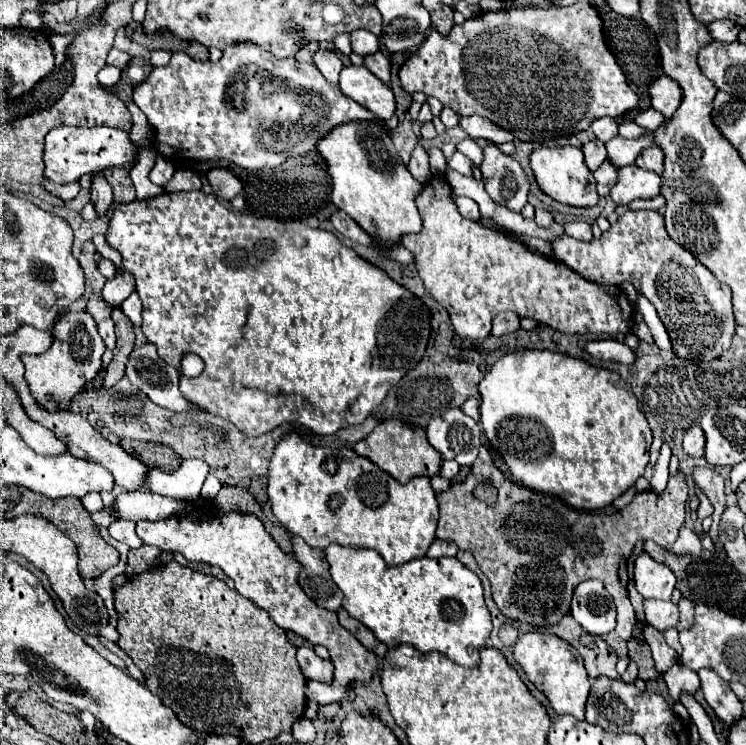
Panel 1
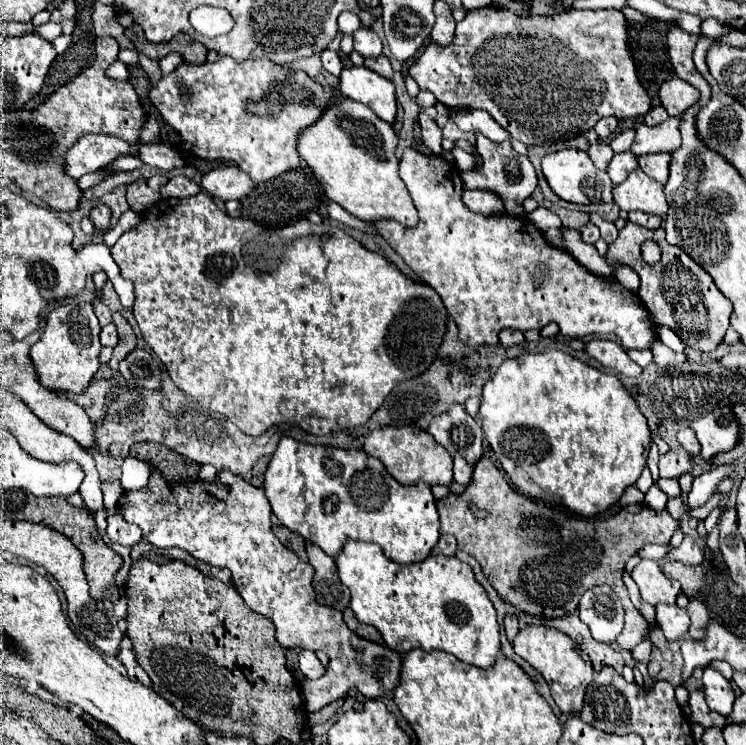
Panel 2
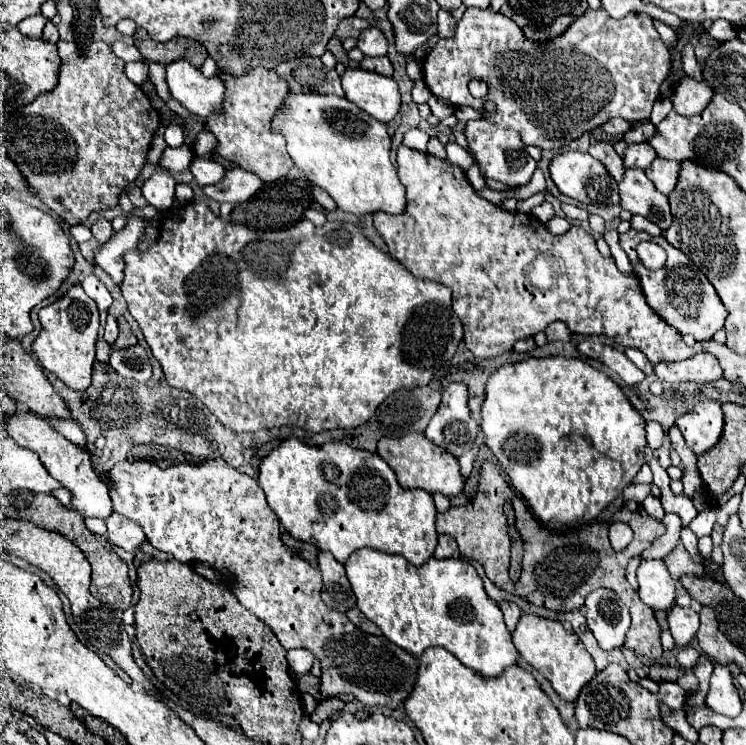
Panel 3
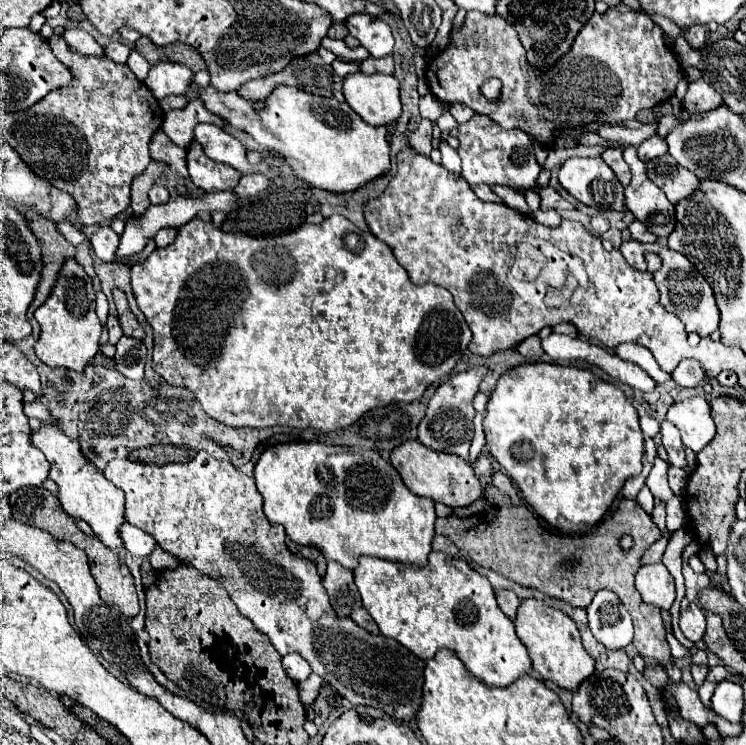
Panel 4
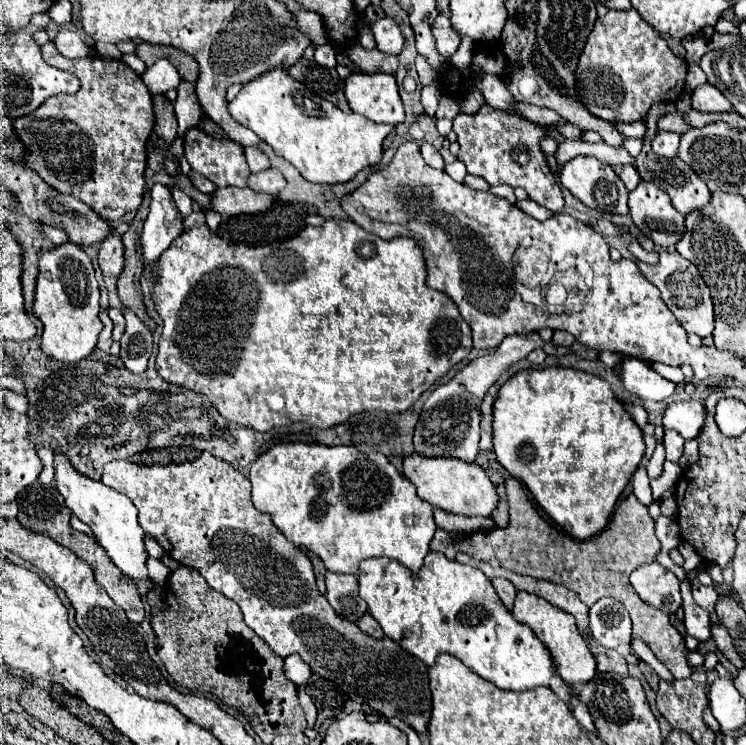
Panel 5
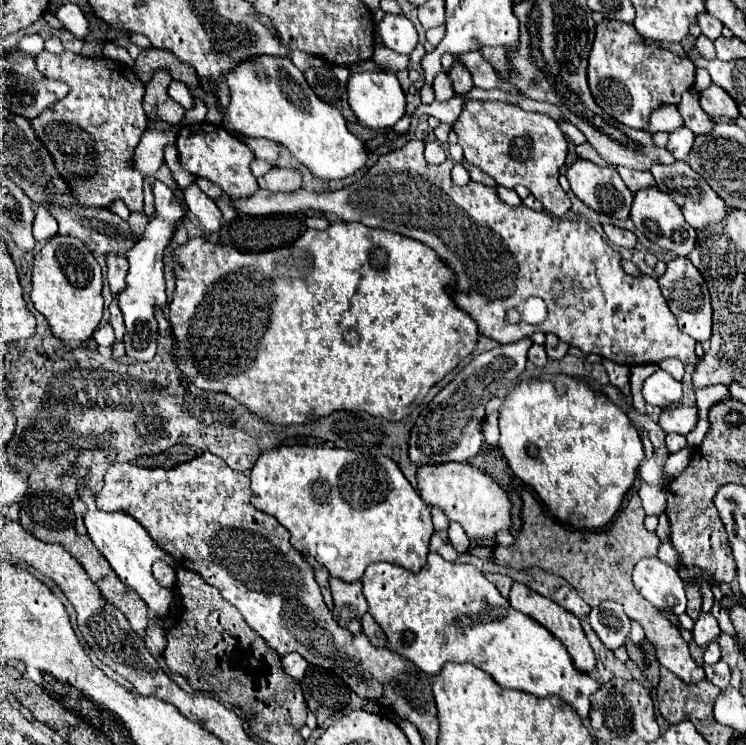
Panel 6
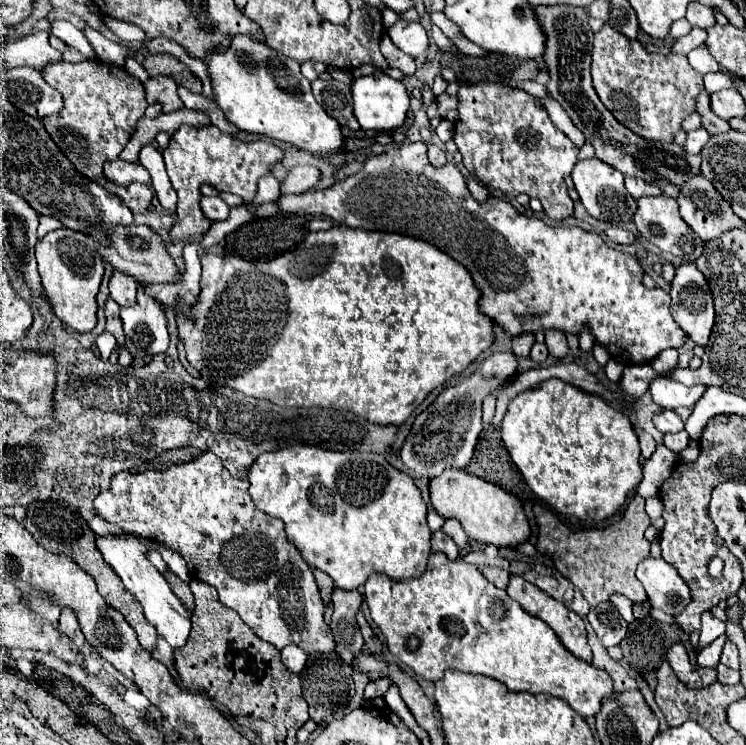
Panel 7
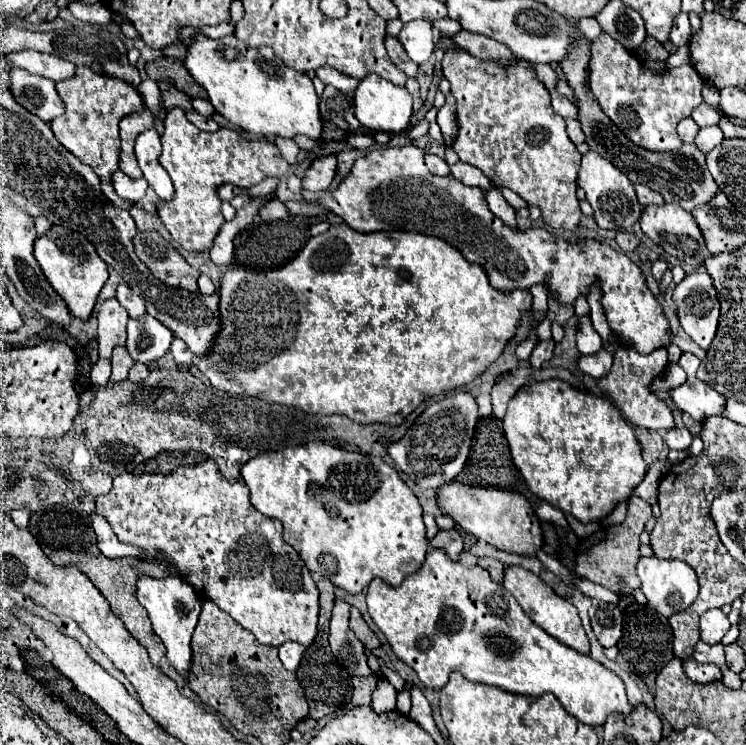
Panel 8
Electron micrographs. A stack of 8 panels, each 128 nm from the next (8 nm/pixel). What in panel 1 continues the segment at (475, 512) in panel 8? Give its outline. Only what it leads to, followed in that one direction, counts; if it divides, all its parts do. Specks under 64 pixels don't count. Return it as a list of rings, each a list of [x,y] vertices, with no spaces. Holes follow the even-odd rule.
[[[396,418],[384,420],[380,422],[372,434],[360,442],[354,444],[354,452],[358,456],[364,456],[368,460],[372,460],[376,466],[380,466],[384,472],[388,472],[390,476],[394,476],[398,482],[408,482],[414,476],[436,476],[440,470],[440,454],[428,444],[426,440],[426,432],[420,426],[408,426],[402,424]]]

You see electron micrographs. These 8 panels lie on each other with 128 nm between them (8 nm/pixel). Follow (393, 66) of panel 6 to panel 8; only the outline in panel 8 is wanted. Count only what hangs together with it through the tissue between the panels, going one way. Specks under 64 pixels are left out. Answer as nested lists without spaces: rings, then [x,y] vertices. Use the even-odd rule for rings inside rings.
[[[386,36],[386,52],[388,52],[390,60],[396,64],[396,68],[400,68],[406,76],[418,74],[418,66],[408,58],[408,54],[404,52],[404,46],[398,42],[398,38]]]

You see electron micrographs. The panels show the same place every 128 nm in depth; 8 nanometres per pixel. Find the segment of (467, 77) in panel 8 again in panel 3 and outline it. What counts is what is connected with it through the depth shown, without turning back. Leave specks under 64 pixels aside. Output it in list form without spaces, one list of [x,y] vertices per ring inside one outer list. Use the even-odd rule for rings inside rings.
[[[482,118],[482,120],[472,120],[466,124],[466,138],[470,144],[472,156],[474,156],[474,160],[478,160],[476,164],[480,166],[480,172],[484,176],[498,180],[506,186],[520,186],[520,184],[530,182],[530,178],[536,170],[536,160],[526,154],[524,144],[516,132],[502,130],[494,122]],[[542,202],[540,206],[536,206],[536,210],[534,210],[534,216],[540,220],[540,222],[548,222],[548,220],[552,220],[554,218],[554,208],[552,208],[552,204],[548,204],[548,202]],[[562,204],[562,210],[564,210],[564,214],[566,214],[568,218],[572,218],[572,220],[588,220],[588,216],[590,216],[584,208],[574,206],[574,204]]]

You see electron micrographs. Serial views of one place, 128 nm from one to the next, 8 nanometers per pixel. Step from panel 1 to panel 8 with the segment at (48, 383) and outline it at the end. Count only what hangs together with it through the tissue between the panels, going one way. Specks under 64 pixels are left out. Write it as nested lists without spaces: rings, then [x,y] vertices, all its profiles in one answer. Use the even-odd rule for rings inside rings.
[[[52,226],[50,232],[36,238],[34,256],[48,278],[50,286],[58,292],[58,296],[66,302],[70,314],[82,322],[86,322],[94,310],[96,298],[102,286],[108,280],[108,270],[104,260],[98,256],[96,248],[80,234],[64,226]]]

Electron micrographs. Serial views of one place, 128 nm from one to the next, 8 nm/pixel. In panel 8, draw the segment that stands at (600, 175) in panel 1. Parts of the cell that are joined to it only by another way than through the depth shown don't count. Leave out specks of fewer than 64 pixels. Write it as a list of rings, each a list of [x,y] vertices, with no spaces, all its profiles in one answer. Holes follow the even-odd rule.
[[[706,126],[706,128],[700,128],[696,138],[694,138],[694,144],[696,148],[700,148],[700,152],[710,152],[714,146],[718,146],[720,142],[724,140],[724,134],[720,132],[720,128],[716,126]]]

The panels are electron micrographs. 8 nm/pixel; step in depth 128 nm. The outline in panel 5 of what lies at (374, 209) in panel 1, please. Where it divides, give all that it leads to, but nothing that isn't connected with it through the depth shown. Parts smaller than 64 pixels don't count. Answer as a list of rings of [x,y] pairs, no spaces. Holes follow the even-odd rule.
[[[158,60],[152,68],[144,72],[142,80],[152,94],[166,94],[180,84],[180,74],[168,60]],[[280,68],[244,84],[244,90],[228,102],[228,112],[262,142],[272,146],[280,158],[296,166],[308,182],[316,184],[348,182],[360,170],[380,164],[382,142],[394,128],[370,122],[354,112],[344,114],[336,104],[310,92]]]

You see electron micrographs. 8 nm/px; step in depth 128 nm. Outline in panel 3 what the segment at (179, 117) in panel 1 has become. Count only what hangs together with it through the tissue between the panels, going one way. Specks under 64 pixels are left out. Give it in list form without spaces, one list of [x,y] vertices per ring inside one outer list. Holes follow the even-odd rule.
[[[256,66],[242,76],[232,76],[228,70],[218,70],[218,78],[226,86],[222,110],[206,118],[206,130],[212,132],[218,142],[214,154],[248,172],[254,172],[262,182],[274,182],[286,176],[294,162],[286,152],[286,140],[282,134],[270,130],[270,122],[290,94],[288,82],[280,78],[276,70],[268,70],[264,66]]]

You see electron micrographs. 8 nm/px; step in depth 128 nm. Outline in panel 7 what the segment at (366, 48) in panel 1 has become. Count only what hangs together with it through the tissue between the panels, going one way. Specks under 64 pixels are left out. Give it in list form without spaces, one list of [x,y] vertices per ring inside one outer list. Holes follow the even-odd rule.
[[[400,18],[396,24],[386,28],[386,34],[402,52],[414,58],[428,50],[428,36],[420,22],[406,22]]]

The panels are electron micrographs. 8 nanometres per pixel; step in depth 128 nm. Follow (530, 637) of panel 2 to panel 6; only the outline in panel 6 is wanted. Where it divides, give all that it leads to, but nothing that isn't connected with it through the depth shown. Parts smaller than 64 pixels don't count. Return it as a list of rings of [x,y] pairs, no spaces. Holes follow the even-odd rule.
[[[518,582],[512,584],[512,590],[510,590],[510,598],[508,598],[508,600],[510,600],[510,606],[512,606],[514,610],[518,610],[518,612],[530,616],[532,620],[536,620],[538,624],[542,624],[544,628],[548,628],[548,630],[562,642],[562,646],[568,650],[568,654],[570,654],[574,666],[576,666],[580,672],[586,672],[586,674],[588,674],[588,672],[594,670],[594,666],[596,666],[596,656],[594,656],[594,652],[592,652],[592,648],[590,648],[586,636],[584,636],[584,630],[582,630],[582,626],[580,626],[580,620],[578,620],[574,614],[570,614],[568,610],[564,610],[562,606],[558,606],[558,604],[552,602],[550,598],[540,596],[540,594],[536,594],[534,590],[530,590],[528,586],[518,584]]]

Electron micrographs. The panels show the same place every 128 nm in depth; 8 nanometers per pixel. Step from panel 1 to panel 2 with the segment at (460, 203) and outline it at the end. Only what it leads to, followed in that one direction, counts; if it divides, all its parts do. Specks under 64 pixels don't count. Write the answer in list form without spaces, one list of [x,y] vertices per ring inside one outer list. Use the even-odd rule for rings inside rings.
[[[464,190],[462,200],[466,208],[474,214],[492,214],[492,212],[502,212],[504,206],[500,204],[498,196],[492,196],[490,192],[480,192],[480,190]]]

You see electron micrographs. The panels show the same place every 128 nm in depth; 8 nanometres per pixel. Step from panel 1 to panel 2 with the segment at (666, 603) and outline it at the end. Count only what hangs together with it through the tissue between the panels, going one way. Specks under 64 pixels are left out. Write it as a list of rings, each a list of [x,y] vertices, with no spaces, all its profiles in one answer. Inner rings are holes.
[[[658,604],[656,606],[656,624],[668,638],[668,642],[682,640],[688,632],[688,614],[684,608],[678,608],[676,604]]]

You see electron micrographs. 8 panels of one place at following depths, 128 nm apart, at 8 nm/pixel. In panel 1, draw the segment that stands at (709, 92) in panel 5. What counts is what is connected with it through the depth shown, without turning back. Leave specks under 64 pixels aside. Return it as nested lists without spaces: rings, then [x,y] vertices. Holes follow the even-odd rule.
[[[668,76],[656,78],[650,84],[648,94],[650,94],[652,108],[656,108],[664,118],[672,116],[672,112],[680,104],[680,86],[674,80],[668,80]]]

